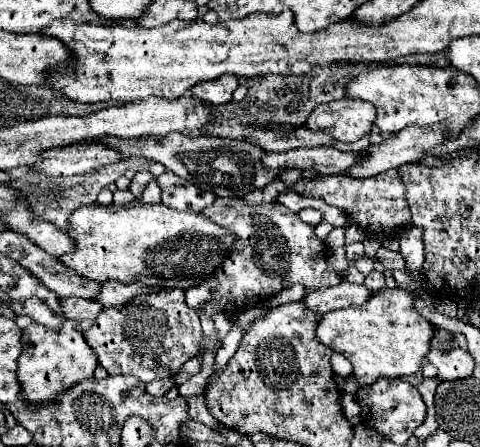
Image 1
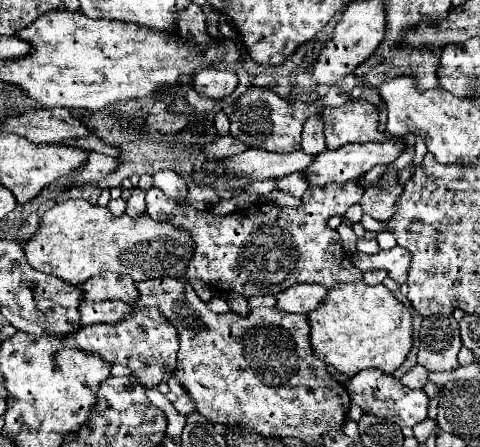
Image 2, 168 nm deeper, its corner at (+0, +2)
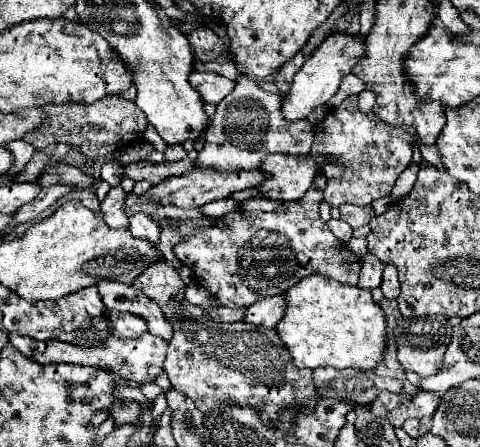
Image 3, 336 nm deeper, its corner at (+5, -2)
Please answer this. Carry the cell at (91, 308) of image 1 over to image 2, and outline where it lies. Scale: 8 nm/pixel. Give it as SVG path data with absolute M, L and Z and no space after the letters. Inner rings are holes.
M105 300L105 302L81 302L81 324L117 324L123 316L131 314L133 308L119 302L119 300Z

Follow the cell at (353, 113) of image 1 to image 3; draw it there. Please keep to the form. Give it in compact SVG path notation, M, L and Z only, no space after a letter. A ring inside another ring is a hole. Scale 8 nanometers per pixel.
M356 96L346 98L340 106L332 108L330 114L322 122L318 122L316 130L314 130L312 152L330 158L330 162L324 164L324 168L322 168L322 172L327 178L324 200L330 206L340 206L340 204L346 204L346 202L356 204L356 206L366 206L366 204L370 204L378 198L388 196L396 178L398 178L398 174L402 170L406 170L406 166L412 160L412 138L410 138L410 134L406 130L402 132L400 128L394 128L390 124L376 122L374 118L362 114L356 104L358 104Z

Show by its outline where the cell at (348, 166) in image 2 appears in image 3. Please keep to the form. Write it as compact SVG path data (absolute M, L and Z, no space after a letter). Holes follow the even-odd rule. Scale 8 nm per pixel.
M318 154L268 156L266 164L262 164L262 170L270 172L270 180L260 186L260 192L270 200L300 200L328 162L328 156Z

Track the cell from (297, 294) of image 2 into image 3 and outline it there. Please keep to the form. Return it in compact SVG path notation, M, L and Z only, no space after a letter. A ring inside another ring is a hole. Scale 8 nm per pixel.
M272 296L272 298L260 300L258 304L248 306L244 320L252 322L256 326L274 328L274 324L278 324L278 320L282 320L284 312L286 312L286 298Z

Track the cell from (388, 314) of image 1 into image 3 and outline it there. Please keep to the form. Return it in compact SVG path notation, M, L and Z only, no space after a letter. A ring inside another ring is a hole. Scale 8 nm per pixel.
M308 276L302 284L284 294L288 308L276 330L282 334L294 364L298 368L356 368L374 370L386 350L386 314L380 304L372 300L368 290L358 286L344 286L328 276Z

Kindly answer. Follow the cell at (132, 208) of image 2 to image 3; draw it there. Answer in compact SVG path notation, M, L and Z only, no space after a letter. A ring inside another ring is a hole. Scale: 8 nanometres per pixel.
M136 212L136 214L132 214L130 216L130 234L134 236L134 238L150 238L150 240L154 240L154 242L158 242L158 238L160 238L160 230L158 230L158 226L154 224L154 220L148 216L148 214L144 214L144 212Z

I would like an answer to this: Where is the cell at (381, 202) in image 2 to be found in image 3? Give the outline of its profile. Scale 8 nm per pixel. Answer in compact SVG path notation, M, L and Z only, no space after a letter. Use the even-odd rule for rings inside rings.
M346 203L340 206L340 216L352 228L360 228L360 226L368 224L376 216L376 212L374 212L372 206L354 206L354 204Z

